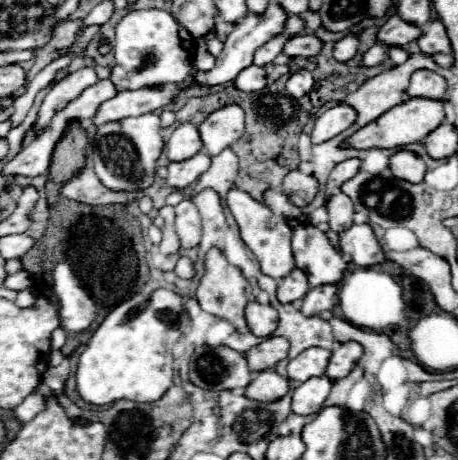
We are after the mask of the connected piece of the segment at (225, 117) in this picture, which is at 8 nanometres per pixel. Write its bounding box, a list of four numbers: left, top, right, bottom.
[199,104,245,156]

